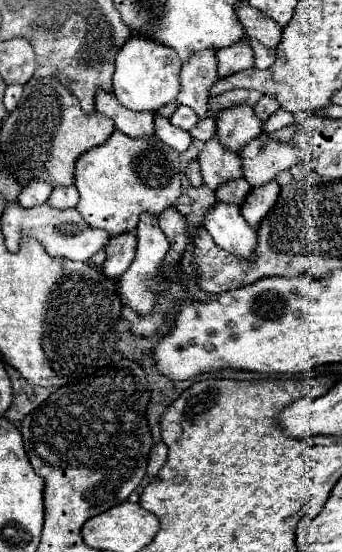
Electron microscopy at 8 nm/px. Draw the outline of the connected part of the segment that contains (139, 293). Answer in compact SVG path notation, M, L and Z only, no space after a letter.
M140 215L140 223L136 227L136 235L138 235L138 249L136 249L136 257L132 261L132 265L128 267L128 271L120 277L118 281L118 289L120 289L120 295L122 295L122 301L126 305L130 305L136 313L140 315L146 315L152 311L152 305L156 301L156 297L168 287L166 281L162 279L162 273L160 273L160 265L162 265L162 259L164 255L168 253L168 239L166 235L162 233L160 225L158 225L158 215Z

